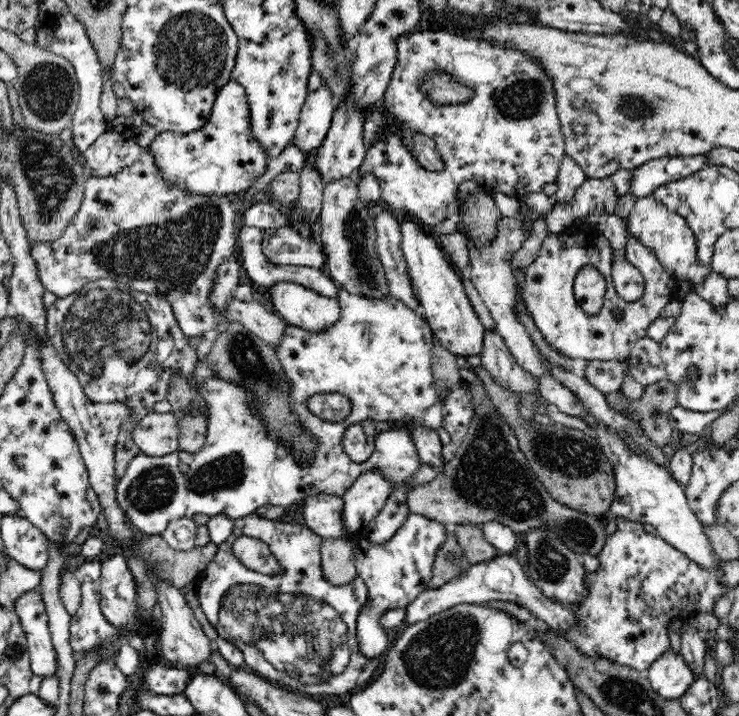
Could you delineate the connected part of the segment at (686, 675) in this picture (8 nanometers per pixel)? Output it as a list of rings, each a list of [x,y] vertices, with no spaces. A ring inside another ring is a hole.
[[[672,647],[651,664],[645,675],[656,693],[677,700],[697,679],[682,653],[675,652]]]

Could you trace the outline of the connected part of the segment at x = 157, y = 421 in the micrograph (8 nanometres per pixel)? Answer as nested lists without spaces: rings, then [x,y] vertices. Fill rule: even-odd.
[[[170,411],[167,413],[148,413],[142,420],[138,421],[133,428],[133,439],[141,453],[158,457],[179,451],[178,434],[180,434],[180,431],[177,428],[178,420],[180,420],[180,417]]]

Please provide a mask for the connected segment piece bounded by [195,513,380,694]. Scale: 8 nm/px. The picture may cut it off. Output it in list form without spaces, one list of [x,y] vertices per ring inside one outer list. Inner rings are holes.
[[[255,513],[247,514],[244,518],[240,517],[239,519],[235,519],[234,530],[232,530],[232,534],[230,534],[228,540],[219,544],[218,552],[216,552],[214,558],[211,558],[208,566],[198,574],[195,586],[196,595],[198,595],[198,601],[200,601],[200,608],[204,611],[204,614],[211,622],[211,625],[217,630],[218,637],[226,639],[228,642],[234,644],[234,646],[237,646],[243,652],[245,663],[252,667],[256,673],[264,679],[270,682],[273,679],[283,683],[291,682],[299,686],[304,686],[306,684],[322,684],[322,682],[329,681],[334,684],[336,694],[353,693],[360,688],[364,688],[364,686],[368,684],[367,680],[372,678],[374,670],[380,668],[380,664],[377,664],[377,658],[366,658],[365,654],[360,652],[355,633],[357,616],[359,615],[361,608],[368,604],[368,589],[363,580],[358,576],[354,581],[346,585],[333,585],[325,579],[321,567],[321,546],[323,542],[323,538],[306,525],[282,522],[281,520],[270,520]],[[245,536],[264,541],[264,543],[270,547],[272,555],[274,555],[278,561],[280,561],[280,565],[284,567],[284,574],[280,574],[280,576],[268,576],[244,566],[244,564],[242,564],[234,554],[232,544],[234,544],[234,541],[238,537]]]

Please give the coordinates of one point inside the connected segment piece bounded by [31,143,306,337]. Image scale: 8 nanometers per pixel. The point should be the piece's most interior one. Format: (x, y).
(133, 227)

